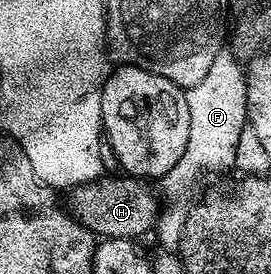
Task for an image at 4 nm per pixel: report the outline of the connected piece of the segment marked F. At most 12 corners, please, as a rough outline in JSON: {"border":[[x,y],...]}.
{"border":[[229,48],[185,90],[186,150],[157,180],[153,229],[178,253],[193,185],[231,170],[248,125],[244,65]]}

